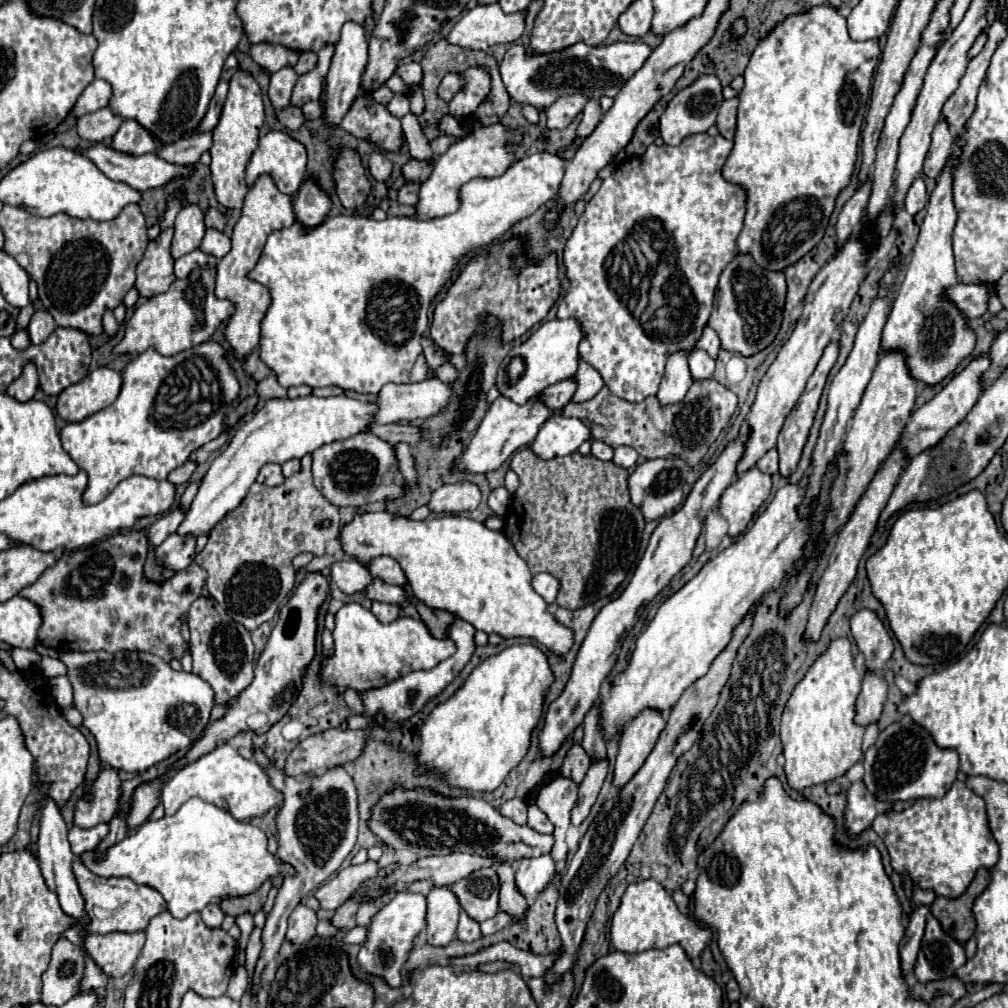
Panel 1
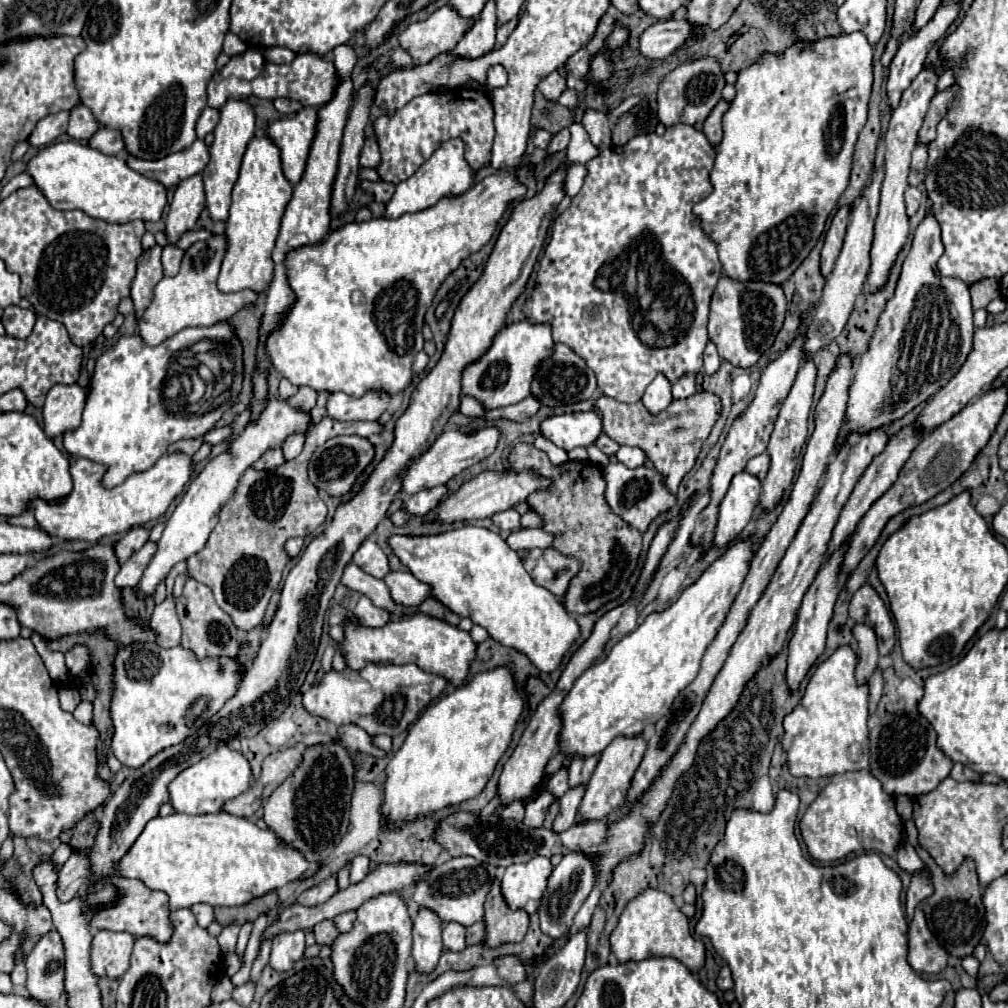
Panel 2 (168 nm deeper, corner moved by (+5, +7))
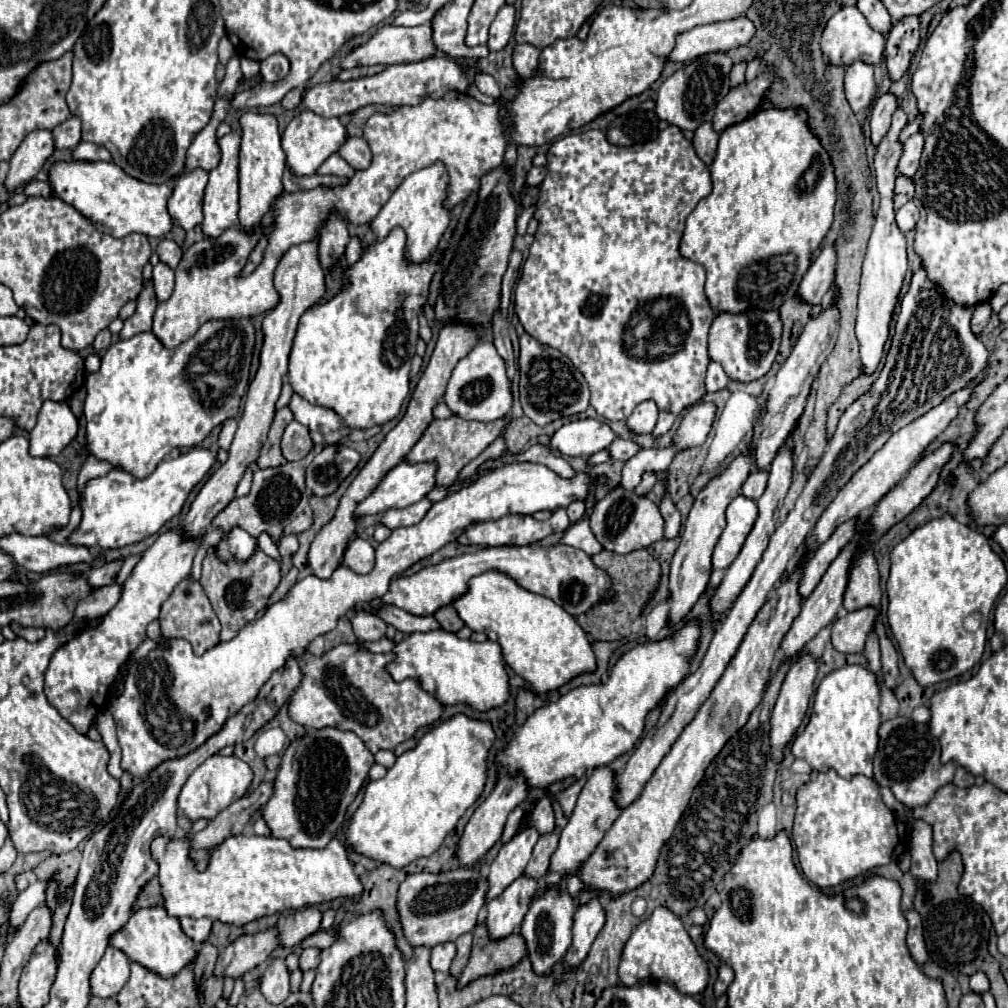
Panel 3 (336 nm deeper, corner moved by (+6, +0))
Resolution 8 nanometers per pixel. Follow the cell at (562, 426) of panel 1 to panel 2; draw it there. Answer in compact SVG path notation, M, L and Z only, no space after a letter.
M573 412L549 416L541 422L541 434L565 452L577 446L589 446L601 434L601 418L597 412Z

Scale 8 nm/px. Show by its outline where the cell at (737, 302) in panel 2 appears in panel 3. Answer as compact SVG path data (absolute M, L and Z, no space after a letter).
M750 309L740 315L722 313L722 315L716 315L710 327L708 353L712 361L724 367L724 371L732 381L754 381L764 377L770 371L778 355L780 337L782 337L782 321L776 311Z

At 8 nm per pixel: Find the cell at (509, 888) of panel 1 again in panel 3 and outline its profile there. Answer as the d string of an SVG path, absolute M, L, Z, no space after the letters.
M478 925L474 931L472 941L472 953L470 959L458 977L458 987L466 987L478 977L494 975L498 971L506 971L514 967L514 963L520 963L526 955L526 945L522 935L510 935L500 941L490 941L486 925Z

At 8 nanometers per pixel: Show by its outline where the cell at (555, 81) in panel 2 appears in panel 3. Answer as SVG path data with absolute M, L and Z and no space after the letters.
M528 43L516 45L512 53L512 63L516 73L520 77L532 77L538 65L538 57L540 57L540 51L534 45L528 45Z

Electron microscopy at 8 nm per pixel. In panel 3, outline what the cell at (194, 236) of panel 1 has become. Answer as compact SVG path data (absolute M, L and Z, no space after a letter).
M194 169L190 173L184 173L174 181L174 191L168 201L168 211L174 217L176 225L180 225L186 231L194 229L204 219L202 199L206 183L208 183L208 173L204 169Z

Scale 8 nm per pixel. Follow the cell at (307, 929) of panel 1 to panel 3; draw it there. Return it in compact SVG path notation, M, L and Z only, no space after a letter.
M274 959L272 965L266 969L260 981L260 993L272 1005L284 1003L284 999L290 993L290 973L286 971L284 959Z

